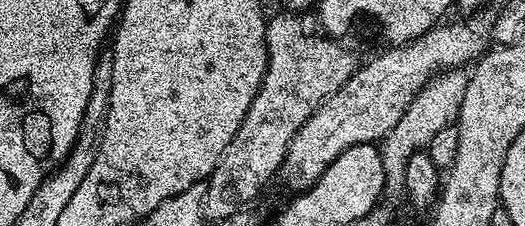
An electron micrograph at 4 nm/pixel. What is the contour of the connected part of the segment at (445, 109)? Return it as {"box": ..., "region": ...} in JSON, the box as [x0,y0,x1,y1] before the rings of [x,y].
{"box":[381,67,468,189],"region":[[[462,67],[449,68],[432,75],[426,86],[413,98],[413,102],[401,114],[401,122],[393,126],[393,130],[381,141],[381,155],[383,169],[387,175],[386,187],[388,189],[403,188],[406,163],[416,152],[426,149],[427,143],[437,134],[437,130],[445,130],[445,126],[455,124],[459,118],[461,102],[465,98],[465,86],[468,73]]]}

